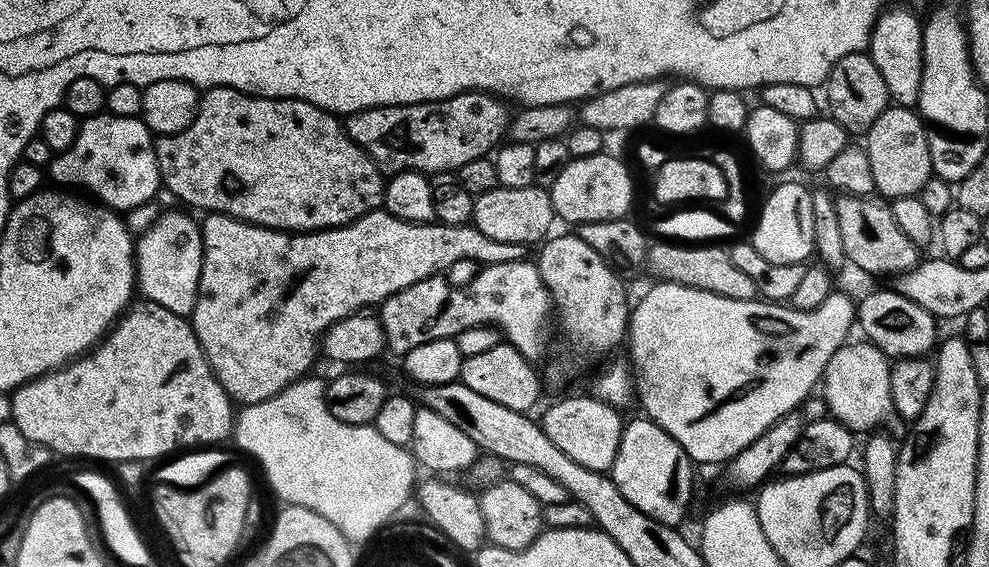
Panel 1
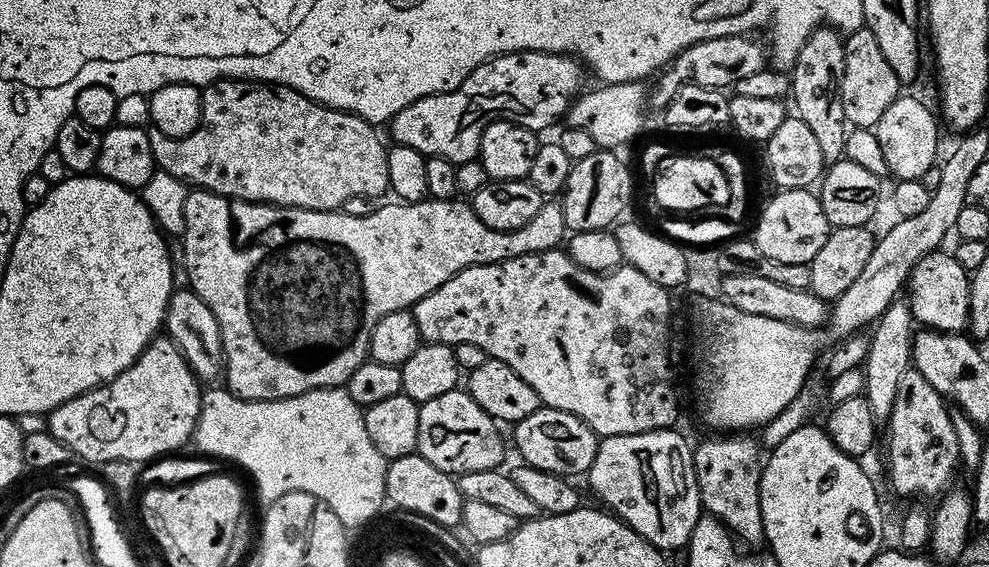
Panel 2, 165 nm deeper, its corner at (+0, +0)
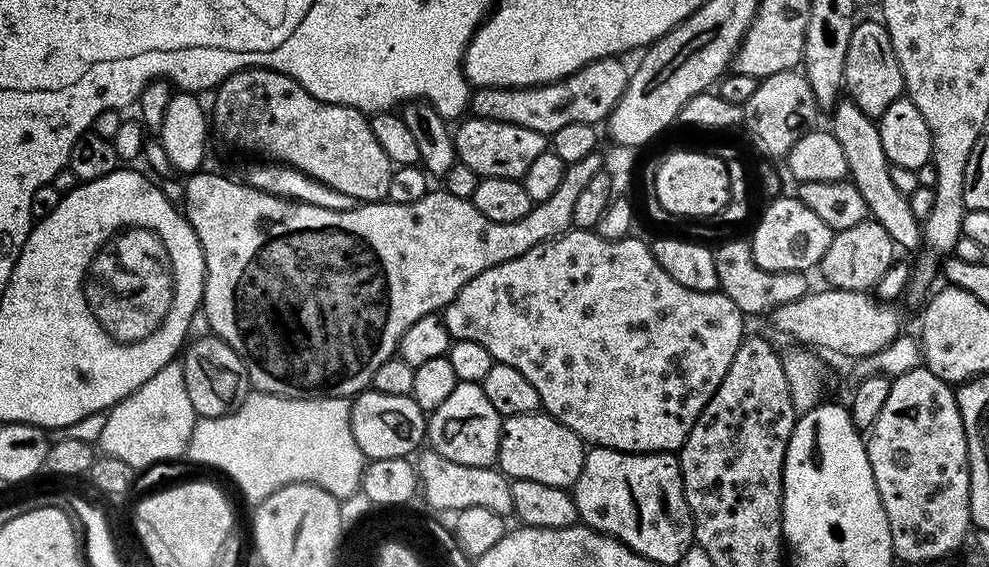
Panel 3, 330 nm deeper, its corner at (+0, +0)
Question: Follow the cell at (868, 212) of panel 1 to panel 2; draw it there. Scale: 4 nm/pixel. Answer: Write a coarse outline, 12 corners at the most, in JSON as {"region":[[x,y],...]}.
{"region":[[951,251],[926,254],[906,285],[917,325],[968,327],[970,274]]}

